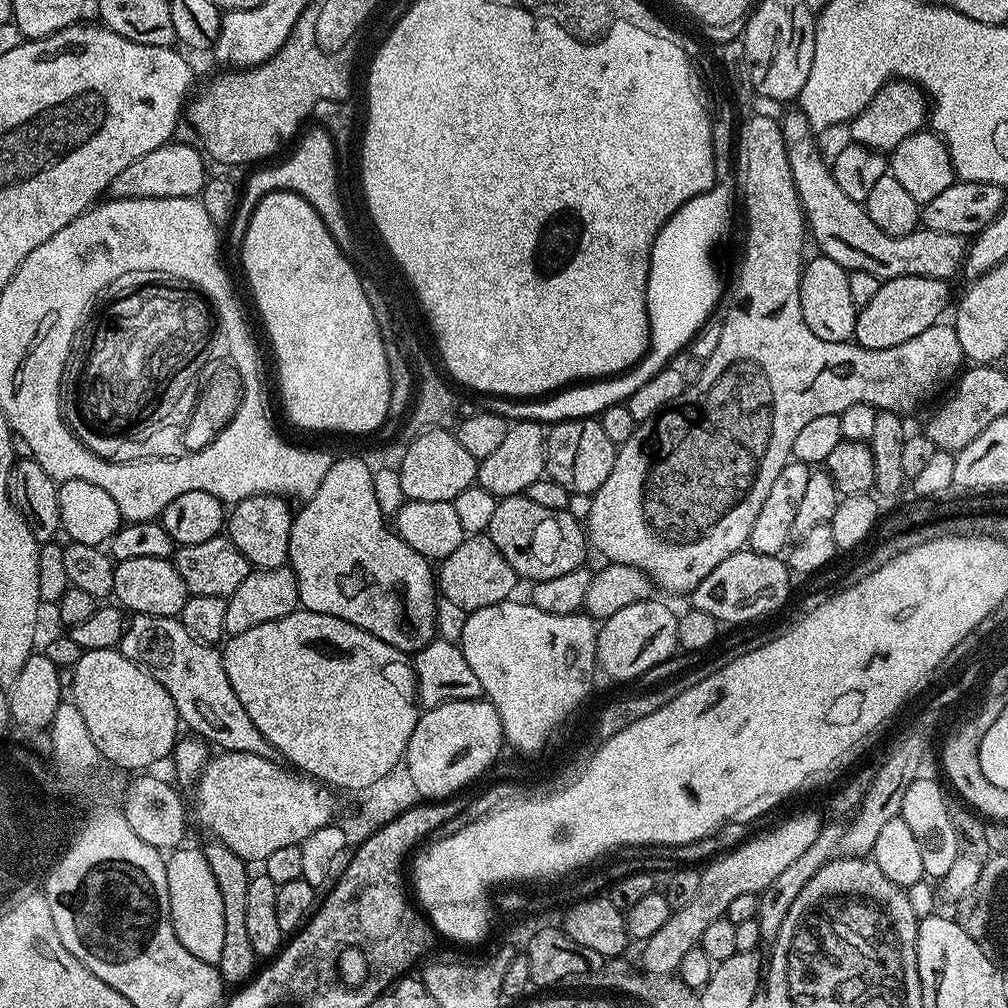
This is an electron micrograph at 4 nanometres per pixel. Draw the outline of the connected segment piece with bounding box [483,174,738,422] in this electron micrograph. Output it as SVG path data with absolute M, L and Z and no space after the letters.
M732 174L725 175L712 185L709 192L683 204L656 236L656 244L652 247L652 269L648 275L650 351L634 367L611 378L565 387L547 398L501 398L488 394L483 397L483 407L512 422L596 418L610 406L627 402L630 394L634 394L642 382L650 382L650 378L662 371L673 356L683 353L692 337L715 313L712 311L720 300L720 280L716 277L716 264L712 261L712 247L732 216L732 187L738 184L737 177L736 180L734 177Z

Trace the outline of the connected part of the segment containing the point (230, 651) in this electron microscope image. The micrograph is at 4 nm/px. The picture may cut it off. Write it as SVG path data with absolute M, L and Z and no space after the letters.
M297 610L286 614L286 618L274 618L274 622L262 622L262 626L254 626L254 630L245 630L244 633L231 637L223 645L222 655L226 678L230 678L230 686L234 686L234 694L238 694L238 702L242 702L242 706L246 706L246 714L250 714L254 726L258 726L260 733L272 743L273 749L279 755L281 752L289 760L287 763L303 775L311 776L313 780L323 782L336 790L353 788L353 793L359 794L364 787L373 785L378 778L385 777L390 770L394 770L396 765L405 759L410 734L414 734L414 726L420 720L421 714L416 699L416 673L405 653L374 638L374 634L370 634L342 618L334 618L330 614Z

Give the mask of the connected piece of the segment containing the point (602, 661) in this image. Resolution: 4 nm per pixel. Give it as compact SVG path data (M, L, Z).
M659 598L639 600L634 602L634 606L626 606L623 610L618 610L618 614L614 614L599 625L596 633L596 662L599 671L605 672L612 680L632 680L635 676L658 667L663 660L670 659L675 652L678 652L677 619L677 613L675 611L672 613Z

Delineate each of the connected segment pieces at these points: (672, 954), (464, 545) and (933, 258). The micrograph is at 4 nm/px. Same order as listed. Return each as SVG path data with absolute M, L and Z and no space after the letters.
M804 812L801 816L792 816L789 820L782 821L777 828L772 828L761 836L746 839L732 851L713 859L700 872L702 890L698 890L698 898L690 902L690 906L675 909L666 926L662 926L658 934L643 941L643 971L651 977L679 973L680 964L686 958L686 954L699 945L706 926L721 919L727 913L730 902L734 902L734 898L751 892L759 894L766 886L770 886L770 882L774 882L774 878L778 878L778 874L782 874L782 870L786 870L790 862L796 861L805 850L809 849L810 844L818 838L821 827L822 820L812 812Z
M487 534L468 536L449 557L441 559L438 564L438 592L441 597L462 610L477 612L486 606L494 606L509 599L516 588L518 577L516 571L502 558L498 546Z
M799 110L788 112L779 117L782 138L786 142L786 158L790 158L790 174L794 178L796 193L800 199L800 207L804 209L804 218L807 231L816 239L816 244L821 253L838 262L838 266L854 270L866 270L874 274L882 282L902 278L903 276L921 276L922 278L938 278L951 281L955 272L959 273L964 267L964 256L968 252L969 241L958 234L938 234L934 230L923 226L905 236L891 236L882 231L868 217L868 209L864 204L854 202L838 190L838 182L834 182L829 161L820 153L821 141L816 140L817 133L806 118L806 114Z

